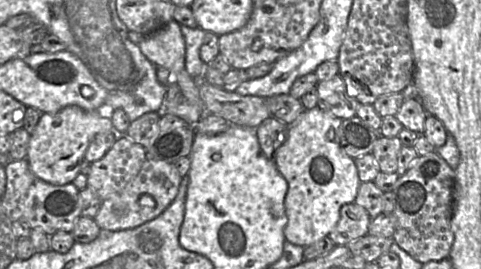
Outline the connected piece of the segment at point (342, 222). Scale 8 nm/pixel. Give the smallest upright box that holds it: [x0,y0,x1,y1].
[328,202,371,245]

